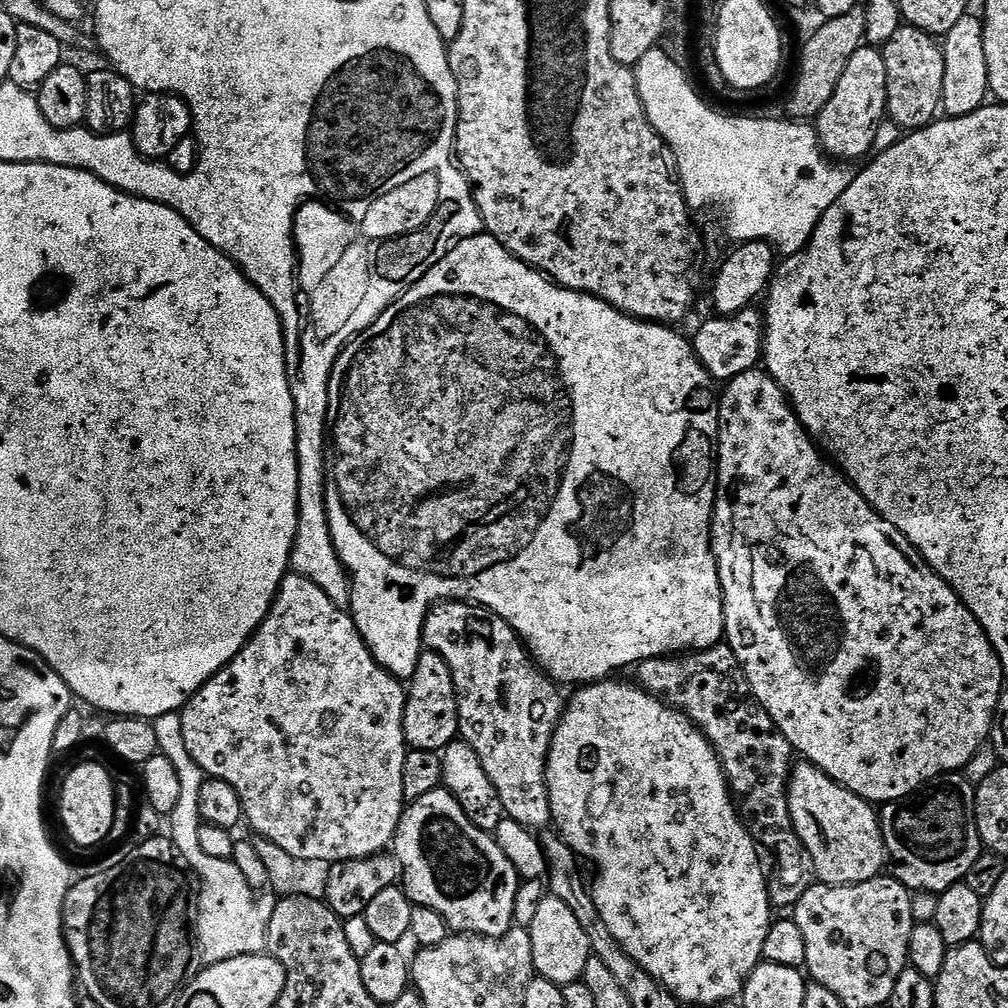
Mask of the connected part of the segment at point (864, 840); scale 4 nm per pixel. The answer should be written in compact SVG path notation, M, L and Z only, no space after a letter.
M800 762L791 769L788 777L788 817L792 820L792 829L800 839L803 851L810 861L810 868L816 871L815 879L822 884L857 884L860 880L869 880L874 876L868 867L872 864L872 855L878 852L878 816L873 805L867 800L840 787L825 772L814 764Z

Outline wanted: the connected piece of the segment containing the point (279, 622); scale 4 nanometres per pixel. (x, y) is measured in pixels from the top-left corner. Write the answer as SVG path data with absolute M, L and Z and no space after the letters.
M288 574L276 590L276 597L272 599L272 609L257 626L255 634L248 639L248 644L184 703L184 707L178 713L180 736L184 739L184 748L188 751L189 758L205 772L205 777L230 785L238 794L243 815L252 823L257 837L269 840L297 862L325 860L325 865L331 866L379 856L387 849L384 848L387 844L389 847L393 843L396 827L400 824L406 807L402 794L402 766L406 766L410 749L404 742L405 699L405 685L372 657L372 651L361 638L351 615L335 605L314 582L304 576Z

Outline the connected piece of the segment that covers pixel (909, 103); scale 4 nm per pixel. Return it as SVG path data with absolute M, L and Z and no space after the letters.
M902 26L882 48L886 66L886 116L901 130L926 128L937 119L942 108L944 54L941 45L928 33Z

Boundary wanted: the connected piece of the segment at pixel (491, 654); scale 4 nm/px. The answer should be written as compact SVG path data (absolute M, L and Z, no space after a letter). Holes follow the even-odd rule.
M441 602L424 619L424 630L422 640L431 651L436 652L450 666L450 674L452 681L456 687L456 705L458 706L458 714L460 715L460 727L467 730L467 739L471 741L473 750L478 754L478 758L482 762L482 766L486 770L486 774L490 778L490 782L494 782L494 790L498 790L498 798L500 804L504 808L504 815L507 819L521 824L523 828L529 830L537 830L536 828L544 828L550 824L552 820L552 807L548 801L548 751L552 745L552 735L556 733L556 725L560 723L560 718L564 714L566 707L565 701L560 701L557 685L537 665L534 663L529 651L524 647L521 639L517 636L516 631L508 625L504 620L498 620L495 616L489 614L485 609L479 606L473 606L468 602ZM501 716L500 724L504 729L501 732L495 732L492 728L480 728L483 724L488 724L491 720L496 720Z

